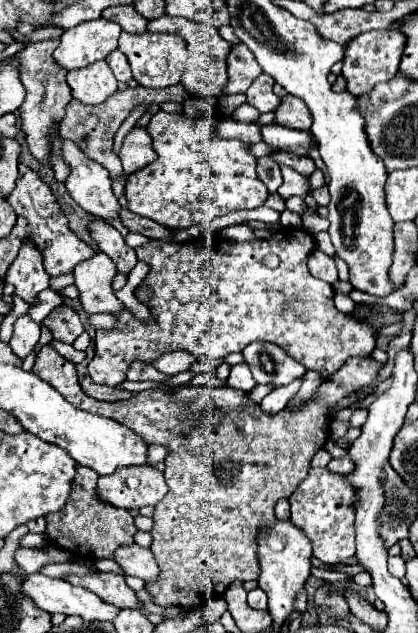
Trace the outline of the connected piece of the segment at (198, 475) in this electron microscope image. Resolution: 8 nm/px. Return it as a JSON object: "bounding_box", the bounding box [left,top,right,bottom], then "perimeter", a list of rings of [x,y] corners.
{"bounding_box":[34,344,380,610],"perimeter":[[[44,344],[44,346],[40,348],[40,352],[36,354],[36,364],[34,364],[34,374],[40,376],[42,380],[46,380],[48,384],[56,386],[56,390],[58,390],[72,406],[76,406],[76,408],[80,408],[80,410],[86,410],[86,412],[92,412],[92,414],[98,414],[98,416],[112,418],[112,420],[116,420],[116,422],[120,422],[120,424],[132,428],[138,436],[144,438],[146,444],[164,444],[164,446],[170,450],[170,454],[168,454],[168,458],[166,458],[166,470],[164,470],[164,478],[166,478],[166,484],[168,484],[170,490],[168,490],[168,494],[156,504],[154,516],[152,516],[152,518],[154,518],[154,528],[150,530],[150,534],[152,534],[152,546],[150,546],[150,550],[152,550],[152,554],[156,556],[156,564],[158,564],[158,568],[160,568],[160,580],[154,580],[152,584],[146,582],[144,588],[146,588],[146,592],[152,594],[152,602],[154,602],[154,604],[164,606],[164,608],[168,608],[168,606],[178,606],[178,608],[186,608],[186,610],[192,610],[192,608],[196,608],[196,606],[202,606],[202,604],[206,604],[206,602],[210,602],[210,600],[222,596],[222,592],[224,592],[230,584],[234,584],[236,580],[240,580],[240,582],[256,580],[256,576],[260,574],[258,560],[256,560],[256,532],[260,532],[260,526],[272,524],[272,522],[276,520],[276,518],[274,518],[274,506],[276,506],[276,502],[278,502],[280,498],[290,498],[290,494],[292,494],[292,492],[298,488],[298,484],[306,478],[306,474],[308,474],[308,470],[310,470],[310,460],[312,460],[312,456],[314,456],[314,454],[326,444],[326,440],[328,440],[328,412],[330,412],[330,408],[332,408],[338,400],[342,400],[344,396],[356,392],[362,384],[368,384],[370,380],[374,380],[374,378],[378,376],[378,370],[380,370],[380,364],[378,364],[374,358],[350,358],[350,360],[336,372],[336,376],[334,376],[332,380],[326,380],[326,382],[320,384],[320,388],[316,390],[314,400],[310,400],[302,410],[296,410],[296,412],[282,410],[282,412],[276,414],[276,416],[266,416],[266,414],[260,410],[258,404],[254,404],[252,400],[248,400],[248,392],[242,392],[242,390],[236,390],[236,388],[230,388],[230,386],[224,386],[224,388],[180,386],[180,388],[176,388],[176,390],[172,390],[172,392],[170,392],[170,390],[144,390],[144,392],[132,396],[128,402],[98,402],[98,400],[94,400],[94,398],[90,398],[90,396],[86,396],[86,394],[82,392],[82,388],[80,388],[80,384],[78,384],[78,378],[76,378],[74,364],[68,362],[68,360],[64,360],[64,358],[52,348],[52,344]]]}

